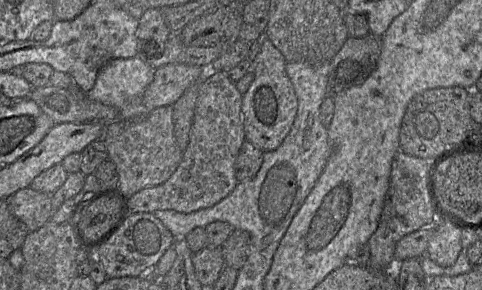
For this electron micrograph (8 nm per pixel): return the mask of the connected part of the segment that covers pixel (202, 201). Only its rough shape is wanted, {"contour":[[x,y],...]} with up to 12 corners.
{"contour":[[203,72],[189,143],[125,213],[191,213],[227,197],[246,140],[242,94]]}

